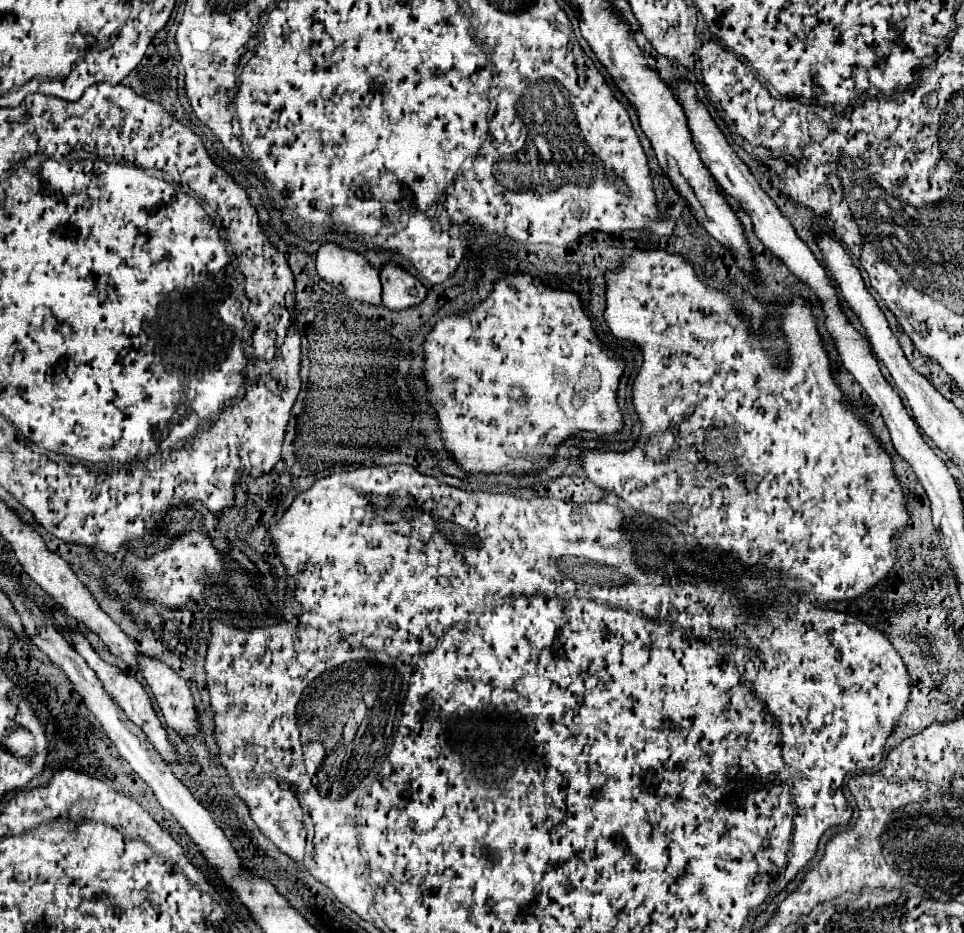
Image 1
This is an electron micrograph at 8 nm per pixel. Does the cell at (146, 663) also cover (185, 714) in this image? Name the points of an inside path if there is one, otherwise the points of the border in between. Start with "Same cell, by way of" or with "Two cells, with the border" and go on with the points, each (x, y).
Same cell, by way of (178, 688), (184, 714)

